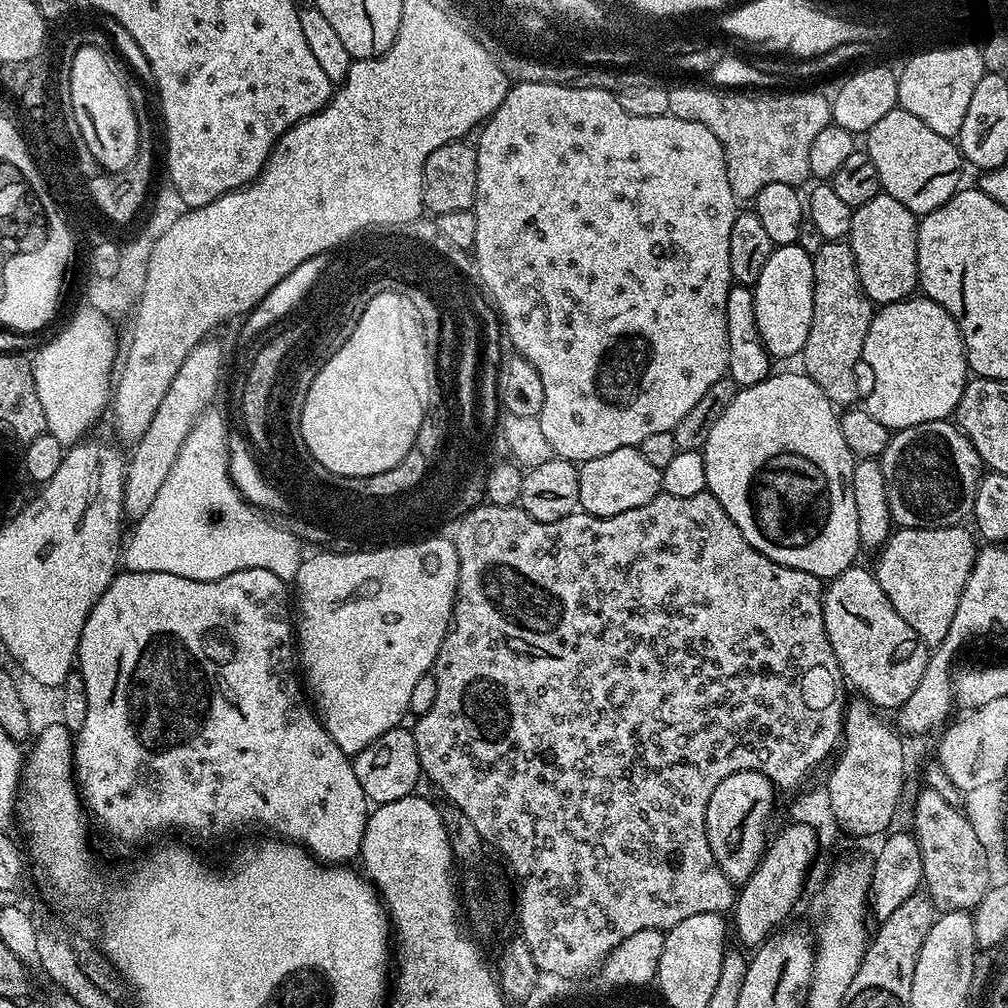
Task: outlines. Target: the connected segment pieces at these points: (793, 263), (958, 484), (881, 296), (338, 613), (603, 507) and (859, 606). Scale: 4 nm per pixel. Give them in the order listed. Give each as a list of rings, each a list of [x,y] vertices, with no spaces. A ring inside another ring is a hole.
[[[798,242],[773,247],[762,274],[758,274],[758,282],[752,288],[752,297],[758,334],[766,346],[769,357],[799,357],[804,350],[806,334],[810,334],[810,322],[814,314],[812,253]]]
[[[951,419],[922,422],[918,426],[899,429],[889,439],[884,453],[878,457],[882,478],[886,478],[884,493],[888,495],[888,509],[893,525],[902,528],[951,528],[960,526],[972,514],[974,498],[980,485],[982,465],[978,450]]]
[[[875,196],[866,202],[866,206],[853,211],[846,243],[852,248],[862,290],[873,305],[883,306],[907,300],[915,293],[912,291],[917,291],[917,227],[917,213],[902,206],[902,202],[893,196]]]
[[[436,534],[431,539],[420,542],[417,547],[401,548],[399,552],[377,552],[376,555],[369,556],[324,556],[317,557],[317,561],[310,566],[298,566],[298,574],[294,581],[294,644],[298,649],[298,668],[302,673],[303,687],[314,701],[314,711],[320,723],[324,725],[330,738],[338,742],[343,752],[349,754],[361,752],[366,746],[370,746],[370,742],[374,742],[374,738],[386,734],[386,730],[397,727],[403,721],[400,719],[408,712],[410,693],[418,683],[418,678],[427,676],[433,671],[438,650],[449,628],[452,627],[452,611],[458,586],[456,545],[451,539],[443,540],[441,536]]]
[[[639,447],[602,454],[602,458],[583,461],[579,469],[579,507],[592,516],[613,516],[626,510],[634,510],[634,506],[646,506],[646,502],[650,502],[662,492],[660,487],[662,469],[652,465],[647,458],[642,458]]]
[[[861,566],[847,568],[833,580],[827,581],[824,593],[824,625],[830,638],[830,646],[834,650],[836,665],[849,685],[857,688],[859,695],[867,700],[873,708],[899,710],[914,694],[918,682],[922,682],[922,674],[926,674],[926,666],[930,655],[929,645],[902,619],[902,614],[890,606],[890,598],[886,598],[886,590],[878,586],[875,575]]]

